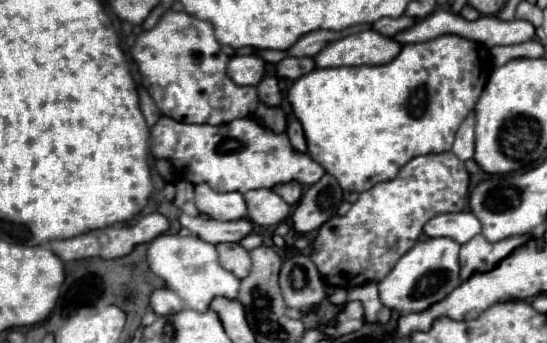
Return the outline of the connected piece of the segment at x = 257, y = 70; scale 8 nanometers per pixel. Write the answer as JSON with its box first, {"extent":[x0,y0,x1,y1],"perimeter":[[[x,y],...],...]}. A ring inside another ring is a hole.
{"extent":[228,55,264,85],"perimeter":[[[236,55],[228,63],[228,77],[236,85],[258,85],[264,77],[264,61],[256,55]]]}

